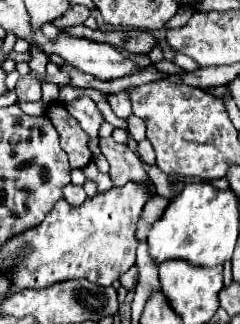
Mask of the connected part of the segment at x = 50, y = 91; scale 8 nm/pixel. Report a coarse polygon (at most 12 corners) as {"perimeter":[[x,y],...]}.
{"perimeter":[[40,81],[42,101],[58,100],[59,87]]}

